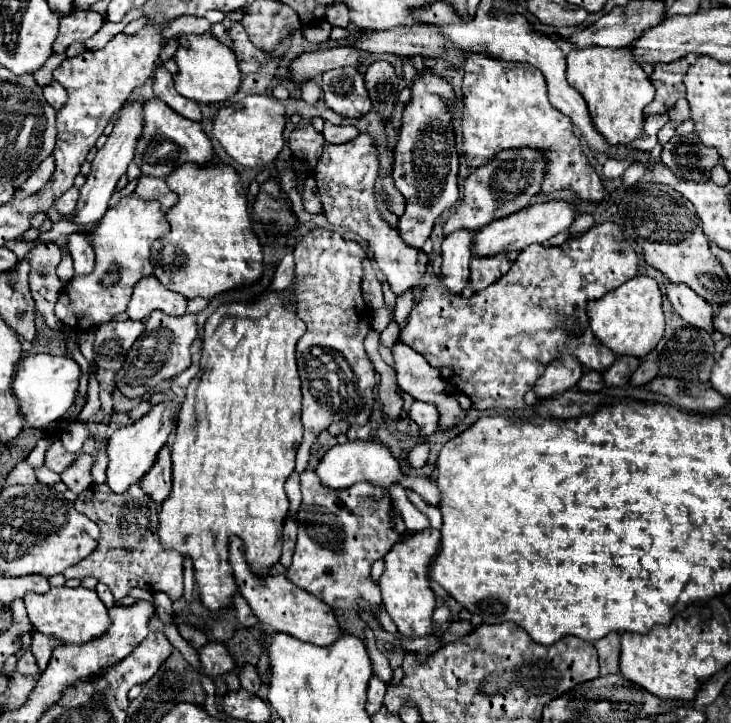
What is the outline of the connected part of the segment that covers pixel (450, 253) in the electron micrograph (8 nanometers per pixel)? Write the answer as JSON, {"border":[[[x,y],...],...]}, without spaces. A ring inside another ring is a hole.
{"border":[[[457,230],[445,236],[443,240],[443,276],[445,286],[451,292],[461,292],[469,278],[469,260],[471,260],[471,246],[473,246],[473,230]]]}

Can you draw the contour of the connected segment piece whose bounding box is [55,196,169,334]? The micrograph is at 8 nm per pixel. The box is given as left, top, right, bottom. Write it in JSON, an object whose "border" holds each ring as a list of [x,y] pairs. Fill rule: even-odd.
{"border":[[[127,196],[107,210],[101,224],[97,224],[97,230],[95,270],[69,280],[55,306],[55,316],[77,334],[89,332],[99,324],[113,322],[117,314],[127,310],[135,282],[147,274],[153,274],[153,266],[149,262],[151,244],[169,232],[169,222],[165,220],[165,212],[159,202],[143,202],[135,196]]]}

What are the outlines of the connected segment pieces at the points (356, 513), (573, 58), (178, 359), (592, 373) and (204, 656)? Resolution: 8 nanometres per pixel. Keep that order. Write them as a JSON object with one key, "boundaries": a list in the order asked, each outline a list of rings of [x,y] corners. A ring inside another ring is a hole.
{"boundaries":[[[[311,468],[301,474],[301,492],[303,502],[297,512],[299,529],[295,554],[285,576],[331,608],[375,612],[375,606],[381,604],[381,594],[369,576],[371,566],[401,538],[389,524],[389,512],[393,510],[389,492],[379,490],[379,486],[367,486],[365,482],[333,490],[323,486]]],[[[575,46],[567,54],[567,82],[581,92],[593,124],[611,144],[629,144],[643,132],[643,108],[653,100],[655,88],[643,68],[635,62],[629,46]]],[[[155,310],[145,320],[145,330],[139,336],[139,342],[129,350],[123,370],[115,374],[115,386],[129,398],[143,396],[153,390],[159,382],[173,378],[191,366],[191,344],[197,338],[197,316],[169,316],[161,310]]],[[[585,370],[585,374],[583,374],[583,378],[579,380],[577,388],[579,388],[579,390],[589,390],[589,392],[597,392],[597,390],[605,388],[605,384],[603,384],[603,374],[597,372],[597,370]]],[[[207,642],[197,652],[199,652],[201,664],[203,664],[203,672],[207,676],[225,674],[225,672],[229,672],[233,668],[233,660],[231,660],[227,648],[221,642]]]]}

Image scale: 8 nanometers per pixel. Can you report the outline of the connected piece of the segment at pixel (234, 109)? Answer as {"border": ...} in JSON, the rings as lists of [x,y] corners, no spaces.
{"border":[[[249,94],[241,102],[219,108],[213,118],[213,136],[225,148],[225,152],[243,166],[265,166],[275,160],[283,148],[283,128],[285,128],[285,106],[275,98]]]}

